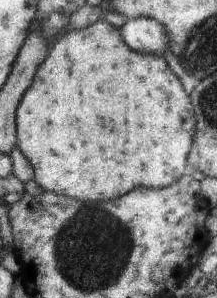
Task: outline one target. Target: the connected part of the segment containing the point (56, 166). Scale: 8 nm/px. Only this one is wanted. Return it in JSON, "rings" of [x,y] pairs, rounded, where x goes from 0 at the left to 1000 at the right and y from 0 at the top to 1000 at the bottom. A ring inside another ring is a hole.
{"rings":[[[456,54],[433,81],[373,97],[318,104],[244,151],[226,168],[207,205],[189,211],[161,242],[152,279],[97,329],[74,366],[74,490],[97,513],[152,554],[157,604],[180,628],[203,638],[267,648],[286,658],[336,661],[336,668],[410,668],[410,674],[512,674],[622,628],[696,628],[696,634],[742,634],[788,614],[825,607],[825,594],[866,577],[866,513],[876,510],[894,440],[903,430],[903,396],[889,386],[889,359],[871,339],[871,319],[853,312],[834,272],[797,252],[797,238],[770,225],[751,191],[705,191],[705,185],[659,185],[604,171],[567,138],[558,138],[553,97],[521,91],[484,54]]]}

